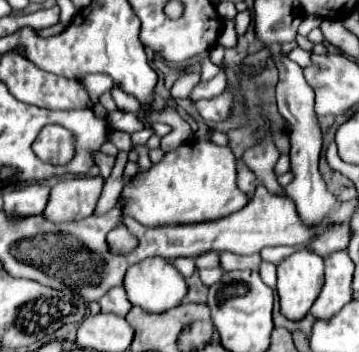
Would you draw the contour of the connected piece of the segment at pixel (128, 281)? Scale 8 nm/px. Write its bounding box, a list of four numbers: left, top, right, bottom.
[124,257,188,313]

